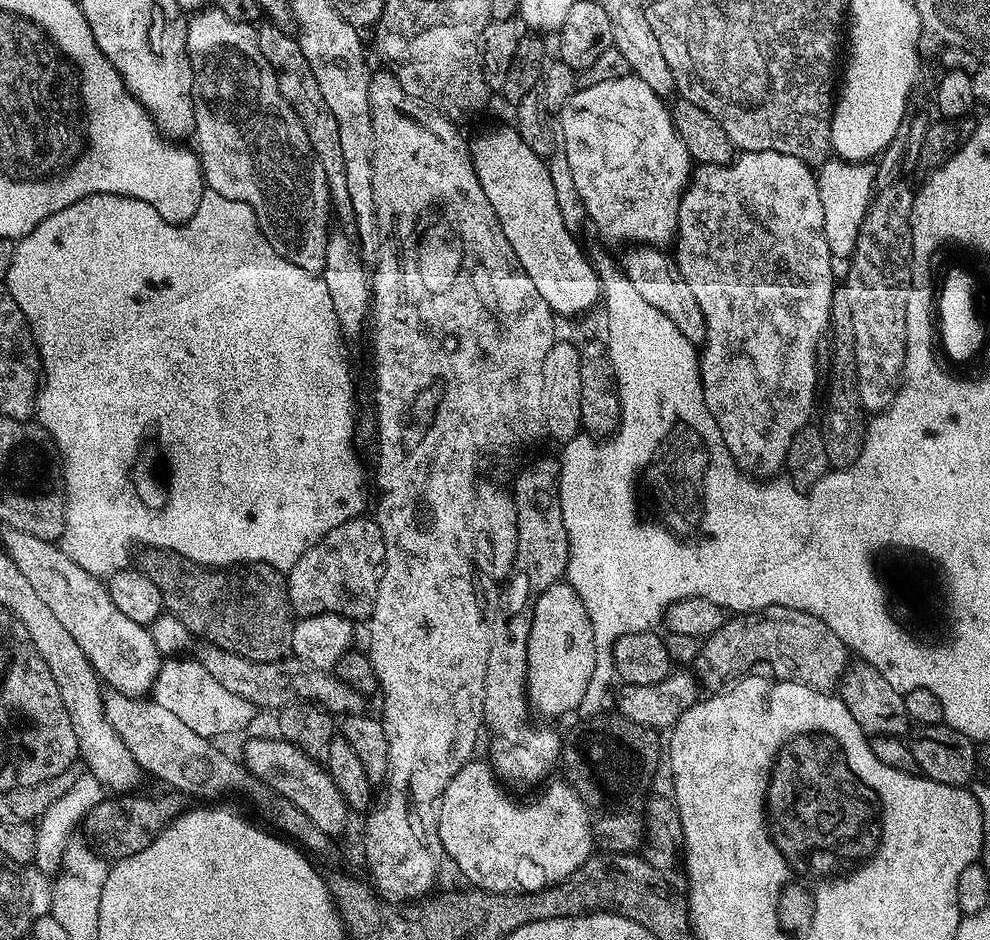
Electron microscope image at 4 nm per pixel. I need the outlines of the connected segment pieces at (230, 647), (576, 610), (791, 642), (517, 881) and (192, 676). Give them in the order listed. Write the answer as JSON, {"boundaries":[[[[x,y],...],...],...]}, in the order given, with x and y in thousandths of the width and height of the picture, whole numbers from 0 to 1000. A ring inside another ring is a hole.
{"boundaries":[[[[149,583],[142,586],[139,600],[145,612],[154,616],[156,623],[160,623],[166,647],[174,650],[171,651],[173,659],[184,662],[187,672],[193,672],[199,682],[215,685],[225,694],[235,694],[241,698],[263,696],[259,694],[294,695],[297,652],[291,635],[288,610],[282,609],[280,604],[271,600],[248,600],[243,604],[212,604],[187,591],[181,591],[178,587],[169,587],[167,583]]],[[[567,619],[556,623],[543,636],[539,645],[539,657],[537,659],[537,669],[535,670],[535,683],[533,684],[533,748],[538,759],[549,762],[570,762],[573,757],[581,759],[588,747],[588,738],[592,738],[592,730],[596,730],[596,717],[600,717],[602,707],[602,684],[600,683],[600,670],[596,662],[596,653],[592,653],[592,645],[588,645],[588,636],[579,628],[578,622]]],[[[794,645],[749,651],[732,659],[721,676],[710,682],[707,701],[701,707],[706,727],[722,738],[738,732],[745,723],[776,710],[785,724],[801,723],[839,737],[859,705],[859,690],[853,681],[824,655]]],[[[478,806],[469,813],[444,846],[442,867],[449,912],[461,918],[474,941],[488,945],[490,949],[542,949],[566,940],[580,930],[600,906],[600,877],[596,868],[594,872],[596,861],[590,850],[573,830],[562,828],[548,835],[549,844],[542,851],[524,855],[509,844],[510,835],[497,820],[496,812],[486,809]]],[[[170,700],[163,705],[152,737],[153,744],[157,745],[160,751],[172,755],[172,760],[180,760],[180,764],[184,764],[184,768],[188,768],[192,777],[196,777],[196,781],[211,785],[226,783],[229,779],[254,768],[256,749],[232,738],[232,734],[228,734],[224,726],[212,721],[201,701],[186,701],[190,700]]]]}

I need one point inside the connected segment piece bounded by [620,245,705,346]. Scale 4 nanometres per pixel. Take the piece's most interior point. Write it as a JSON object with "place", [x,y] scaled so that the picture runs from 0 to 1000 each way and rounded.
{"place":[662,295]}

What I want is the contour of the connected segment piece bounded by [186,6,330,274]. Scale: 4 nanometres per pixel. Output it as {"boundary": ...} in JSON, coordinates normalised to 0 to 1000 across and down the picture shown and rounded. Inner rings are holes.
{"boundary":[[[207,6],[190,17],[188,49],[194,71],[196,150],[209,203],[248,215],[257,223],[269,257],[277,262],[282,272],[313,290],[326,290],[333,246],[331,195],[313,155],[313,147],[309,147],[305,130],[301,130],[301,121],[293,117],[281,96],[277,74],[261,49],[259,30],[248,22],[229,18],[218,7]]]}

